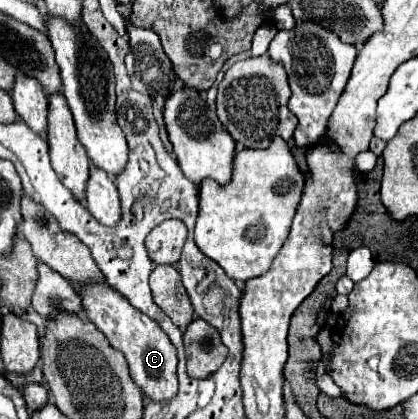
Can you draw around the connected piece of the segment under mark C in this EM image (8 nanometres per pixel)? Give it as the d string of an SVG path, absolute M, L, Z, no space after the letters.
M107 283L97 285L73 285L79 289L79 295L85 305L85 315L89 321L95 323L95 327L109 339L109 343L121 351L129 363L131 379L139 385L145 397L151 401L171 401L177 391L177 351L171 339L161 331L161 327L143 315L139 309L129 305L123 295L119 295L115 289L111 289Z

